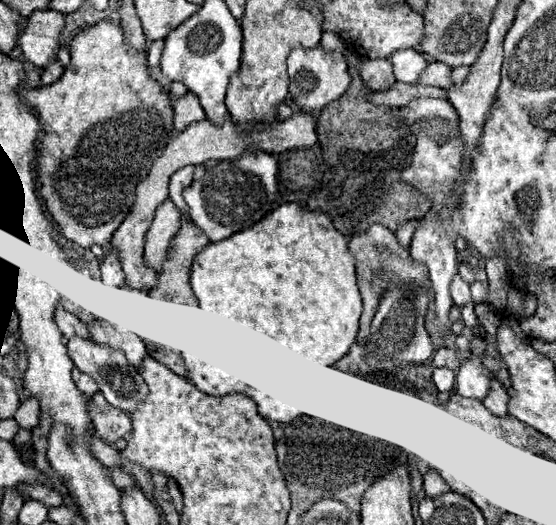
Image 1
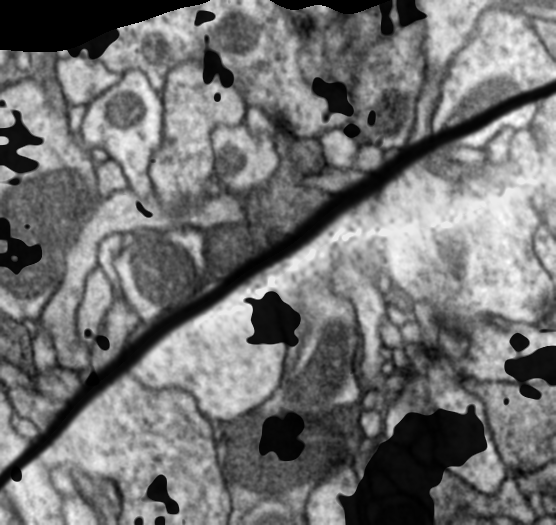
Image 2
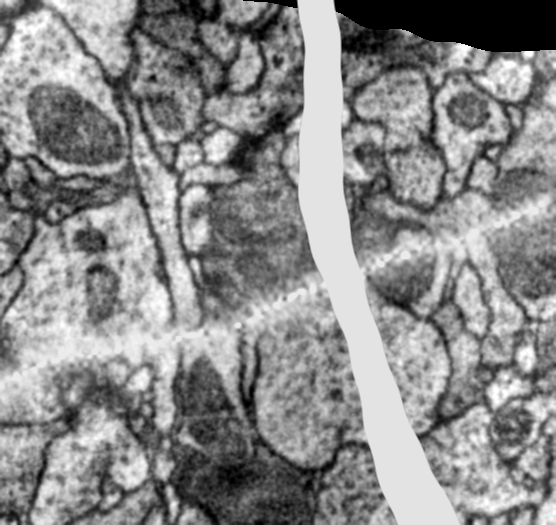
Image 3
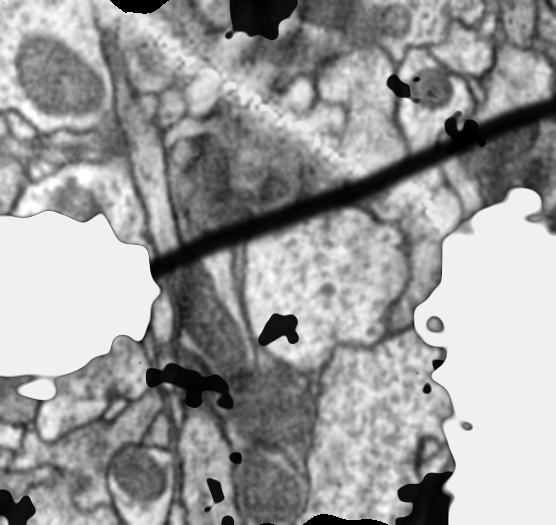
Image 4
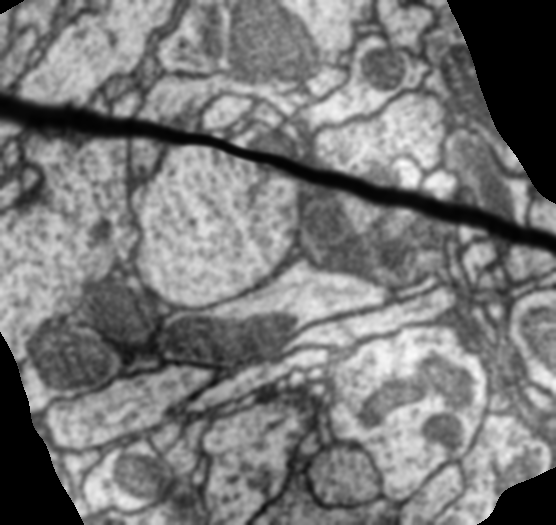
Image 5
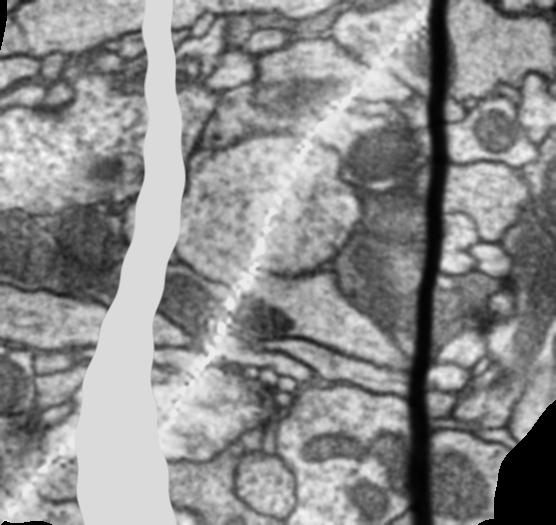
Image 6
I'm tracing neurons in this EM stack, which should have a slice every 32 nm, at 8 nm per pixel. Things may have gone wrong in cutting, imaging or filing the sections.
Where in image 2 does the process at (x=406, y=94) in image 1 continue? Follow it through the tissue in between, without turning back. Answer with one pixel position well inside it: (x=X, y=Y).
(x=333, y=180)

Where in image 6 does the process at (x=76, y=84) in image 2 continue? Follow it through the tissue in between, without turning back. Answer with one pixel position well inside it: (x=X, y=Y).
(x=538, y=113)

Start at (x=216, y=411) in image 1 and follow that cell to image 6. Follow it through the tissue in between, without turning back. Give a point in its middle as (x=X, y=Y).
(x=39, y=160)

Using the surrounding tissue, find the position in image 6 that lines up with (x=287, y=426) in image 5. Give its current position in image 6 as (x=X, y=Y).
(x=239, y=409)

